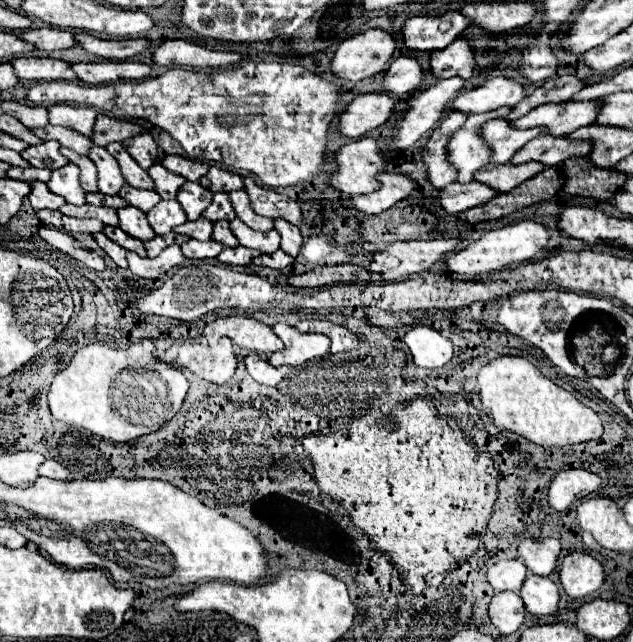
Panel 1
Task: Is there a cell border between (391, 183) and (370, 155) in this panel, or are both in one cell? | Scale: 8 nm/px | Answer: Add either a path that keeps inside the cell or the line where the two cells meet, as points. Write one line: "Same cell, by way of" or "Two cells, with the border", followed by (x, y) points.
Two cells, with the border (348, 197), (375, 192), (375, 189), (379, 188), (379, 182), (376, 180), (376, 176), (378, 174), (381, 174), (382, 172), (388, 171)

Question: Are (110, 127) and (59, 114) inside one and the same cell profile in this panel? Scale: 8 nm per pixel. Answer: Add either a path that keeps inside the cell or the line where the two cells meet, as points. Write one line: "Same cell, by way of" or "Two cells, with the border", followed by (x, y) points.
Two cells, with the border (90, 137), (94, 129), (94, 122), (96, 121), (96, 116), (99, 114)

